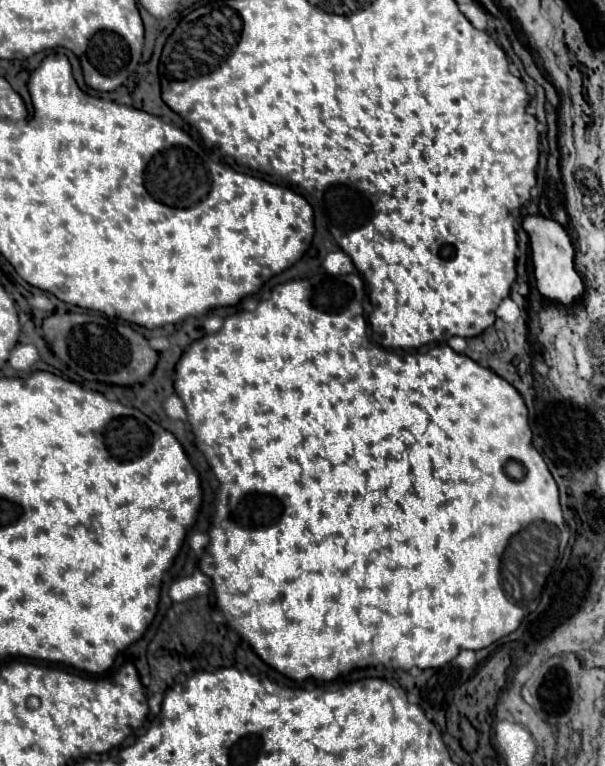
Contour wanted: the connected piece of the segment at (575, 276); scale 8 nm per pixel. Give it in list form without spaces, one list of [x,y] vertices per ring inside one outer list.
[[[527,215],[523,219],[523,229],[529,235],[531,241],[531,257],[533,257],[533,267],[535,267],[535,281],[537,281],[537,289],[543,297],[569,305],[573,303],[577,297],[581,297],[583,293],[583,281],[579,277],[579,273],[575,271],[573,265],[573,243],[571,237],[567,235],[567,231],[553,219],[547,219],[543,215]]]

